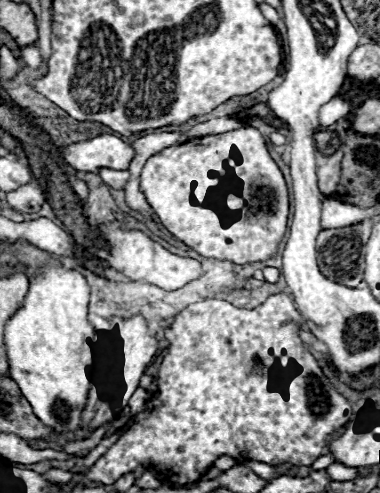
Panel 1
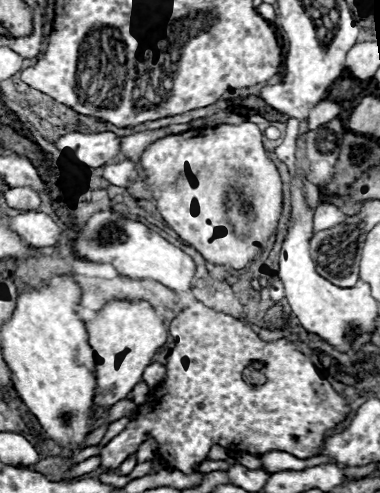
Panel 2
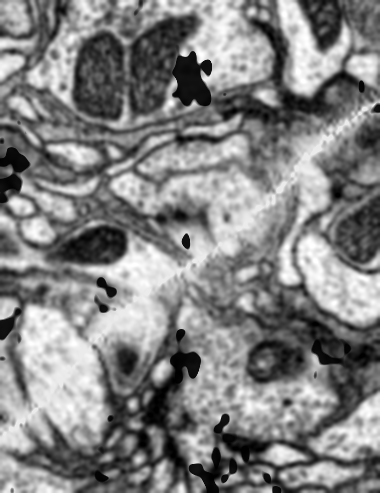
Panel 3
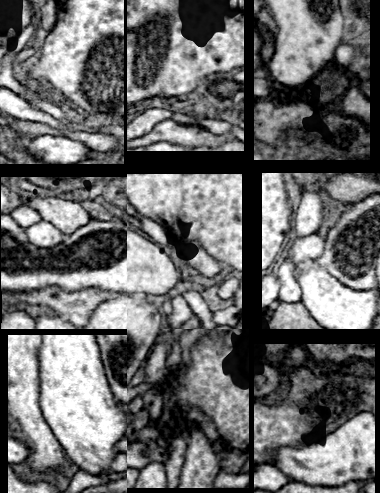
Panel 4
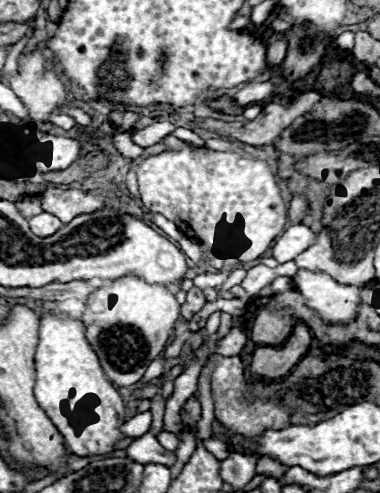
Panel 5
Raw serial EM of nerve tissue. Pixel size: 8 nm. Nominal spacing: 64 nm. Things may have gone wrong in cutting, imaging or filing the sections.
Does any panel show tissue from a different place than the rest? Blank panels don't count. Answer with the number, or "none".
none

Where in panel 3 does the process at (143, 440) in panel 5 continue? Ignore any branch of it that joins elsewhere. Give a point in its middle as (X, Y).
(141, 457)

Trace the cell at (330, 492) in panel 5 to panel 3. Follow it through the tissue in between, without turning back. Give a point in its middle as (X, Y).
(331, 475)

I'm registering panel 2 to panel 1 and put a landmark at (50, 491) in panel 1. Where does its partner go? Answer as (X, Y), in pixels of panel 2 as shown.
(53, 492)

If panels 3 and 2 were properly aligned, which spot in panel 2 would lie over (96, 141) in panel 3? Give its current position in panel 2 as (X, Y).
(99, 132)

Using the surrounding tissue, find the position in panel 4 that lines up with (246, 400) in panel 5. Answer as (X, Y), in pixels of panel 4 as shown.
(241, 394)

